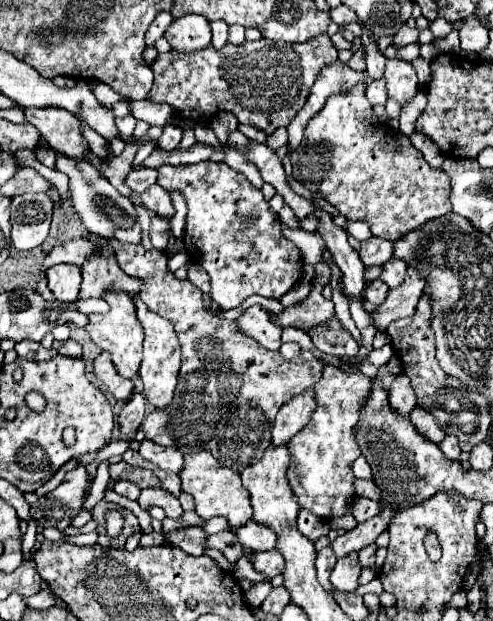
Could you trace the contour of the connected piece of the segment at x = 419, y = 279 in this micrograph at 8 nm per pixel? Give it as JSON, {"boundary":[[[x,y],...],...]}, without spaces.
{"boundary":[[[407,267],[405,281],[397,289],[391,289],[385,303],[381,307],[377,307],[377,311],[371,315],[375,327],[379,331],[385,331],[391,321],[411,317],[415,313],[419,297],[425,293],[427,285],[429,285],[427,279],[421,273],[417,273],[415,267]]]}

